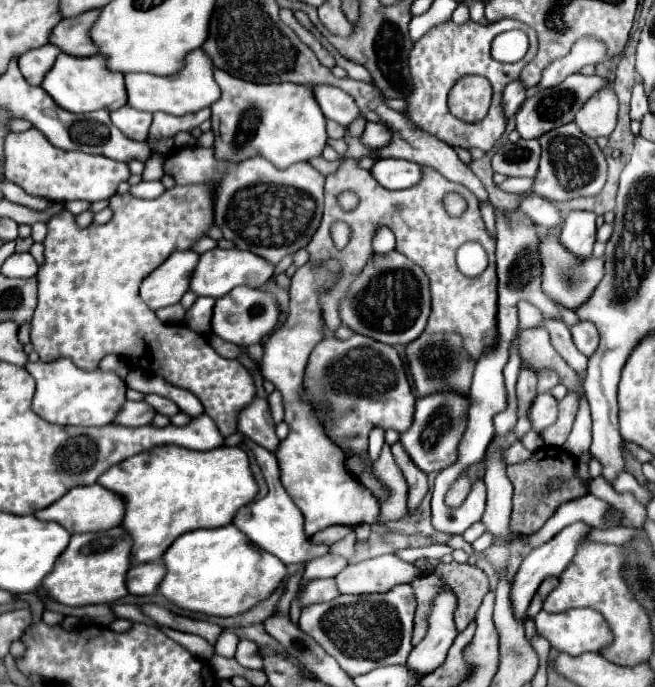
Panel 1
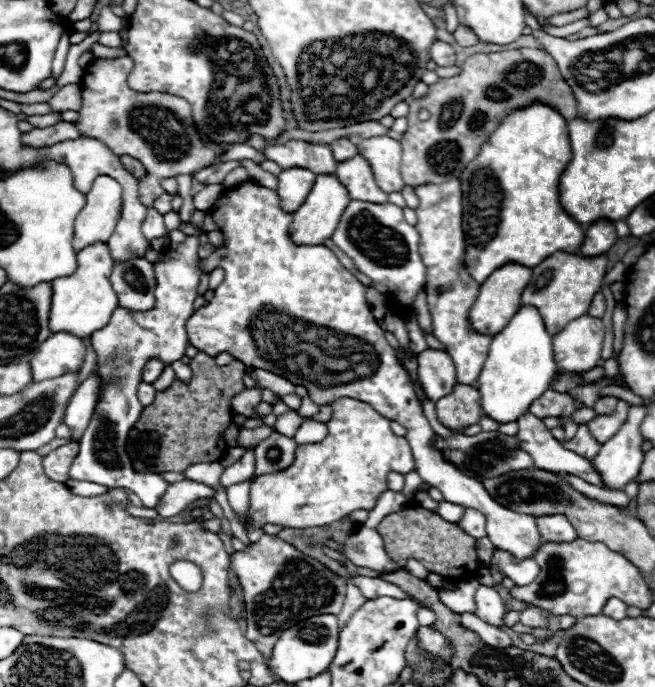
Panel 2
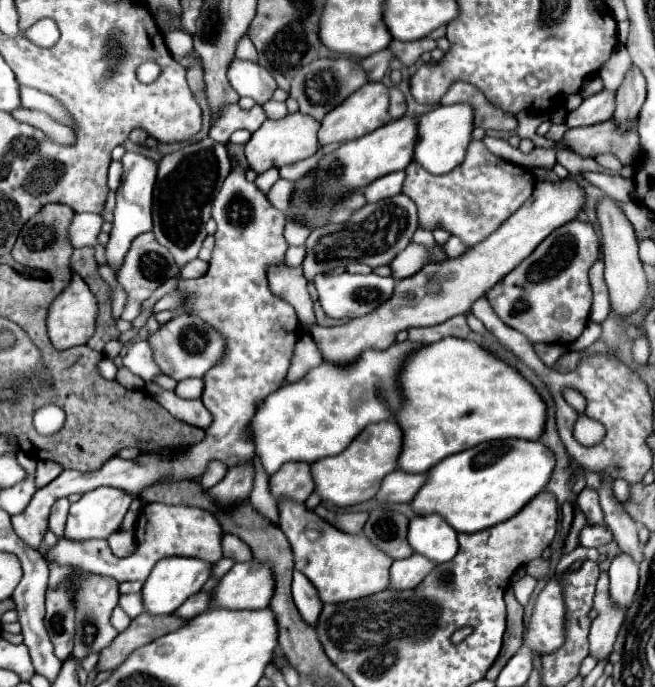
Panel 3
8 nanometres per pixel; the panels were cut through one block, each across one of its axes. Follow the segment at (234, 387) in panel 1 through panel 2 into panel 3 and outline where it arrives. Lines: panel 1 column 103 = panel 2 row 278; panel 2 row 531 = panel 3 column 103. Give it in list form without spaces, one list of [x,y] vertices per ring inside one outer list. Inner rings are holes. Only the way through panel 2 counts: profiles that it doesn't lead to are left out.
[[[110,486],[84,494],[70,506],[64,536],[74,540],[108,538],[112,532],[120,530],[130,502],[130,494]]]

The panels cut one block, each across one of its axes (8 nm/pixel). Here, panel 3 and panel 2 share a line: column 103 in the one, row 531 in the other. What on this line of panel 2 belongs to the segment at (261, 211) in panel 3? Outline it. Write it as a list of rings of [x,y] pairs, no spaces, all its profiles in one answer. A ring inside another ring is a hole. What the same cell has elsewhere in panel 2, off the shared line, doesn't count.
[[[466,508],[462,520],[458,522],[470,536],[474,538],[484,538],[486,536],[486,516],[478,510],[472,510],[472,508]]]

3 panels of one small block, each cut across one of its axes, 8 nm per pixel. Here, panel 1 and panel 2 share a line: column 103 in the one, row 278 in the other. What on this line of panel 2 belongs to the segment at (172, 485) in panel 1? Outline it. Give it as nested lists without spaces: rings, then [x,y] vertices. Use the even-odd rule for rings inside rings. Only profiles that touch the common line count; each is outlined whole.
[[[532,102],[530,106],[512,110],[502,124],[492,132],[478,156],[460,174],[462,206],[464,206],[464,236],[466,236],[466,268],[476,282],[484,282],[496,268],[506,262],[518,262],[534,268],[556,250],[576,252],[584,240],[584,226],[580,226],[560,206],[560,176],[570,162],[570,138],[564,116],[558,110]]]

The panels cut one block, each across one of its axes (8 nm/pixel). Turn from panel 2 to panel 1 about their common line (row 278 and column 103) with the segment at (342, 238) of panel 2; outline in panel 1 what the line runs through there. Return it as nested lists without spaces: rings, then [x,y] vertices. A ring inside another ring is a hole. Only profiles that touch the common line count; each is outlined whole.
[[[68,358],[54,362],[28,362],[26,370],[36,380],[32,410],[40,418],[58,426],[106,426],[126,402],[126,382],[114,372],[104,372],[100,368],[86,372]]]

